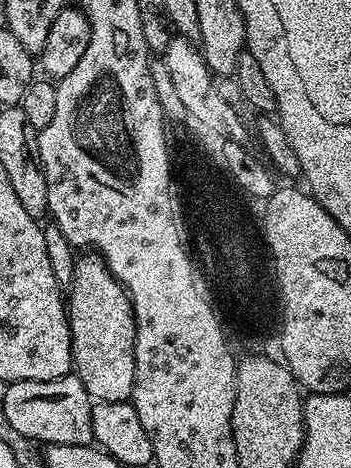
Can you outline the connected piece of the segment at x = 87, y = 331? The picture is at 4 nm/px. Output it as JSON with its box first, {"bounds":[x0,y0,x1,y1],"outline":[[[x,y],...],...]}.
{"bounds":[68,255,136,402],"outline":[[[82,255],[74,263],[74,283],[68,289],[70,318],[70,354],[74,357],[73,372],[84,383],[84,391],[95,402],[130,401],[136,375],[136,323],[134,308],[126,289],[112,275],[106,262],[98,255]]]}

